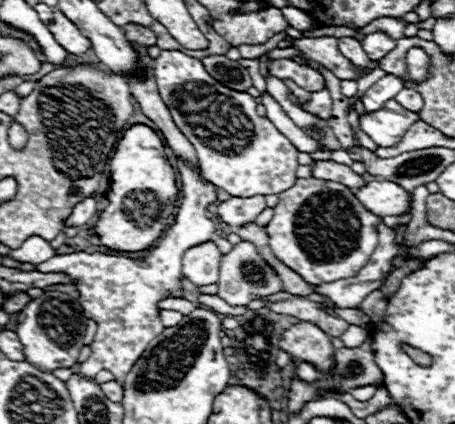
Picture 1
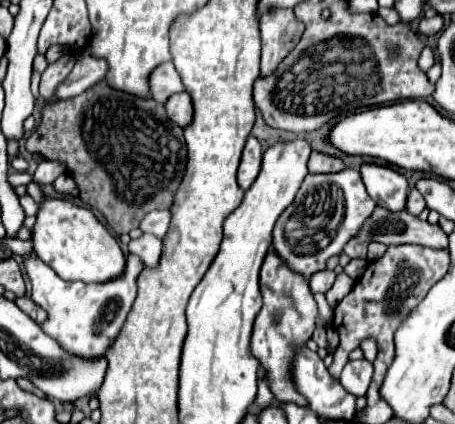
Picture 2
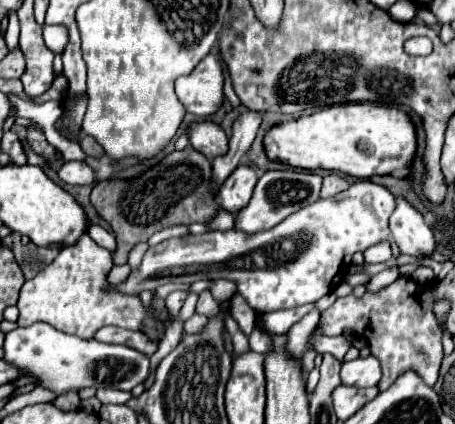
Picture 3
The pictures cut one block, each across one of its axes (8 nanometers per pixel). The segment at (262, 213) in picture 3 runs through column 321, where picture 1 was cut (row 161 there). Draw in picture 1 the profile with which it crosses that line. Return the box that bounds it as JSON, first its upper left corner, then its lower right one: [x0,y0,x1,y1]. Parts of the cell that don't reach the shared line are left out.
[36,156,216,384]

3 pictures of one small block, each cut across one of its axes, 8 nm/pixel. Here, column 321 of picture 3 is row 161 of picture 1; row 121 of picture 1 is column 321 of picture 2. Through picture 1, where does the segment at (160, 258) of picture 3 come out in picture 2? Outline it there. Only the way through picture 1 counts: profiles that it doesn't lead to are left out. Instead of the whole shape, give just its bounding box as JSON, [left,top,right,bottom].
[274,168,376,278]

